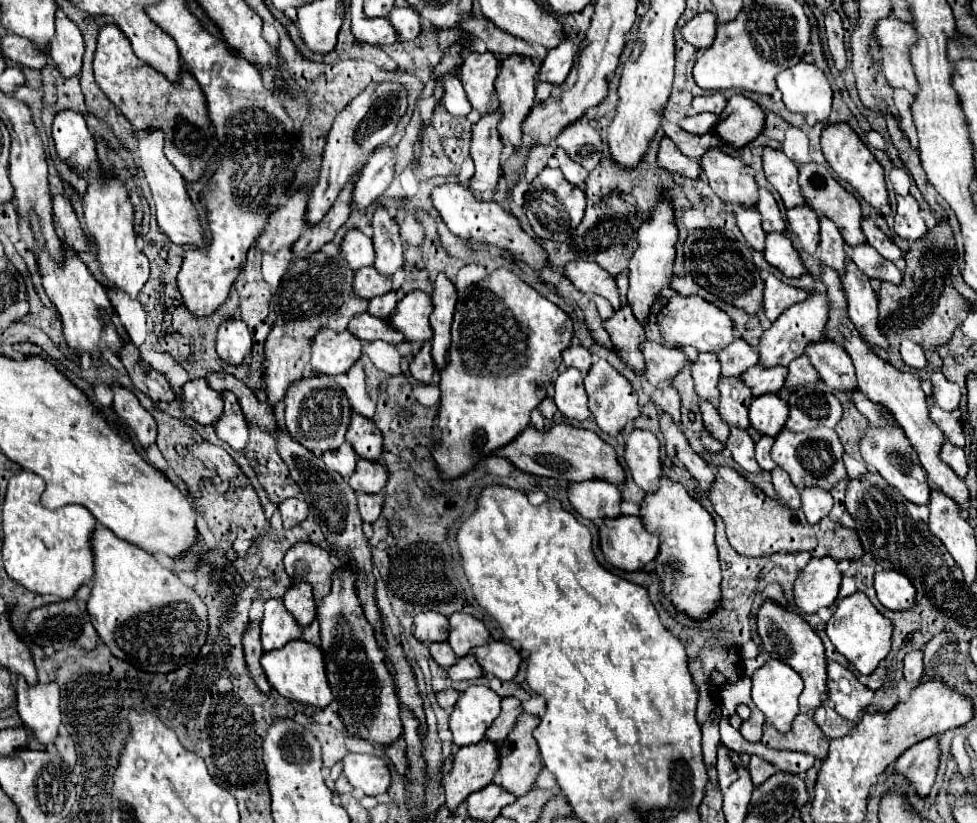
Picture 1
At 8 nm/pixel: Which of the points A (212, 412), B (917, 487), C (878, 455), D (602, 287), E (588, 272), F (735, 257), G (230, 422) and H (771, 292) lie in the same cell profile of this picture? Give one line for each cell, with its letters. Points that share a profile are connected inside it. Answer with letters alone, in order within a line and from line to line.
A
B C
D E
F
G
H

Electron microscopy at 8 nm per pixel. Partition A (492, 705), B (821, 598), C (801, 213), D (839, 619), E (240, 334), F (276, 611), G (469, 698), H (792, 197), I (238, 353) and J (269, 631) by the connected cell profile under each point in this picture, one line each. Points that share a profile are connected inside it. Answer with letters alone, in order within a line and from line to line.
A G
B
C
D
E I
F J
H

